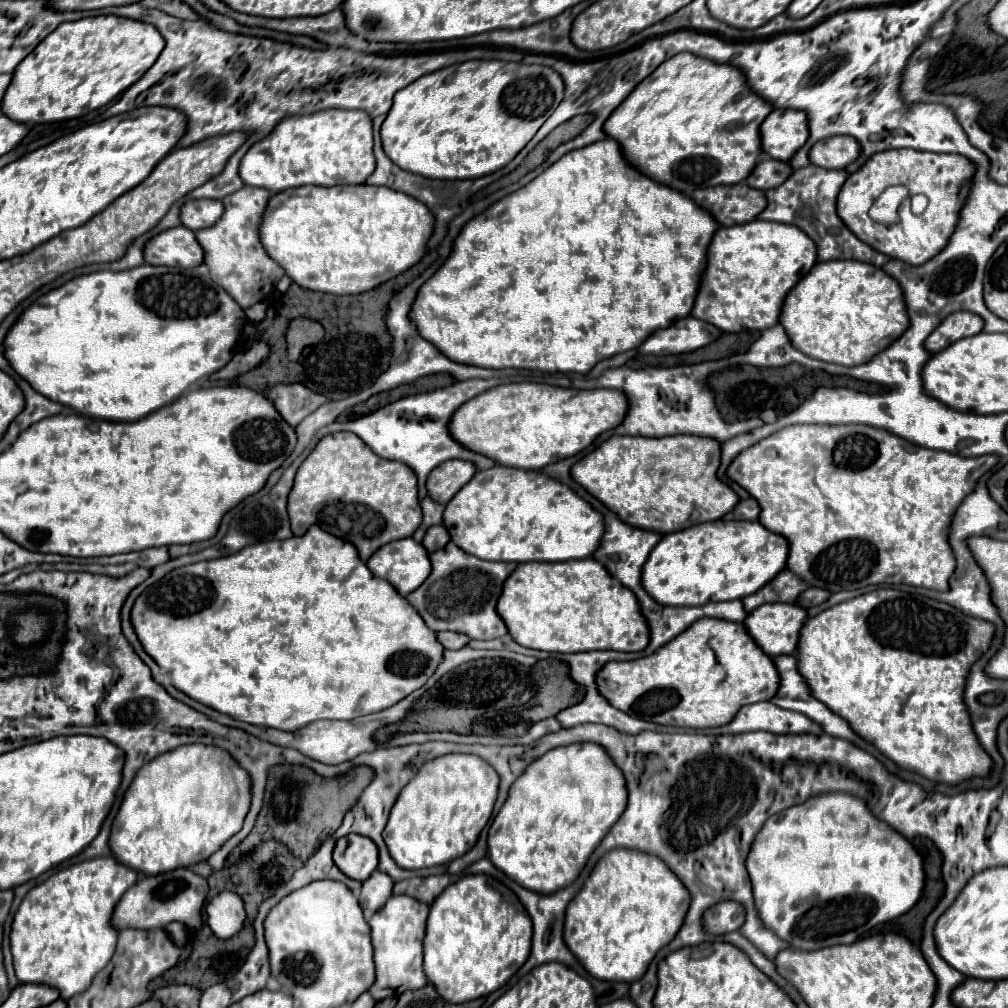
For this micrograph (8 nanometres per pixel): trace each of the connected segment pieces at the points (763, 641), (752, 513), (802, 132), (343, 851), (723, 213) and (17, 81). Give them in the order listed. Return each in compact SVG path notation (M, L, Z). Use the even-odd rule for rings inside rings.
M766 603L748 615L744 625L764 653L776 657L796 651L806 619L808 611L796 603Z
M750 497L746 501L740 501L724 519L748 519L748 521L756 521L760 515L760 505Z
M774 109L760 127L762 149L774 159L788 161L810 137L808 117L800 109Z
M355 833L349 834L347 839L342 837L334 849L334 863L344 875L366 881L378 867L376 843L370 837Z
M748 183L696 189L692 193L692 199L708 209L724 227L748 223L756 219L768 205L768 201L764 199L764 191L752 189Z
M116 15L84 17L58 25L16 67L2 111L18 123L52 123L86 115L134 85L154 65L164 45L154 25Z

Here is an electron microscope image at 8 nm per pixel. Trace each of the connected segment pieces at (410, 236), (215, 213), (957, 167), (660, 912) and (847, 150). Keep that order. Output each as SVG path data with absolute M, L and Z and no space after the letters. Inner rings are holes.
M308 185L308 187L288 189L288 191L272 195L268 209L264 213L264 219L262 219L260 239L262 239L268 255L274 261L278 261L286 269L286 275L290 275L294 279L294 283L298 283L300 287L310 289L310 291L332 293L332 295L358 295L358 293L370 291L386 281L394 279L396 275L400 275L400 273L408 271L412 265L416 265L426 255L426 243L432 237L432 231L434 231L434 217L430 213L430 209L422 201L416 201L416 197L408 197L406 193L400 193L396 189L374 187L374 185L356 185L356 187L348 187L348 185L346 187L314 187L314 185Z
M194 199L188 201L182 207L182 225L192 229L192 231L200 231L204 227L212 227L220 215L224 213L224 205L222 201L214 201L214 199Z
M914 149L882 151L872 155L870 161L864 163L864 167L860 167L856 173L848 177L848 181L844 183L838 195L838 215L844 219L848 229L856 233L860 241L868 243L876 251L886 253L910 265L922 265L948 245L948 239L954 233L956 223L960 219L960 211L968 199L974 173L976 173L976 165L970 159L954 153L926 153L926 151L914 151ZM892 185L904 185L910 197L916 193L926 195L930 199L928 209L920 217L916 217L912 215L910 205L906 201L898 211L896 225L876 223L874 219L870 219L868 211L874 199L886 187L892 187Z
M614 849L596 863L582 891L568 905L564 941L596 979L632 983L646 973L654 955L680 931L690 899L676 873L656 855Z
M848 135L818 141L810 151L810 161L824 169L844 169L860 155L860 143Z

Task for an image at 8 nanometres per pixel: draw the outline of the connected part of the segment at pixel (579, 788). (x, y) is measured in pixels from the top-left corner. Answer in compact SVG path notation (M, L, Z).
M572 743L556 747L532 761L512 785L510 795L488 831L490 861L522 887L536 893L554 893L568 887L584 869L586 861L620 819L628 805L624 773L616 767L606 749L596 743Z

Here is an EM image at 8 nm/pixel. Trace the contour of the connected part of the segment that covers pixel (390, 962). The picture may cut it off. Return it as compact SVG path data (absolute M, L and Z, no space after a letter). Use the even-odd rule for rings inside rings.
M392 895L388 903L370 917L374 963L376 963L376 983L370 993L376 1001L382 1001L396 993L398 987L420 989L428 983L422 967L422 939L426 933L426 919L430 907L410 895Z

